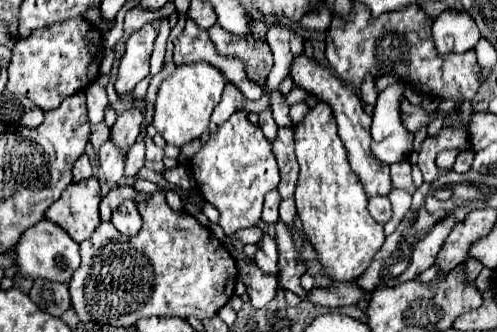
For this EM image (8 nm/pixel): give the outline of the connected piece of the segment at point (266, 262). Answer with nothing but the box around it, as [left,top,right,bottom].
[254,236,280,276]

